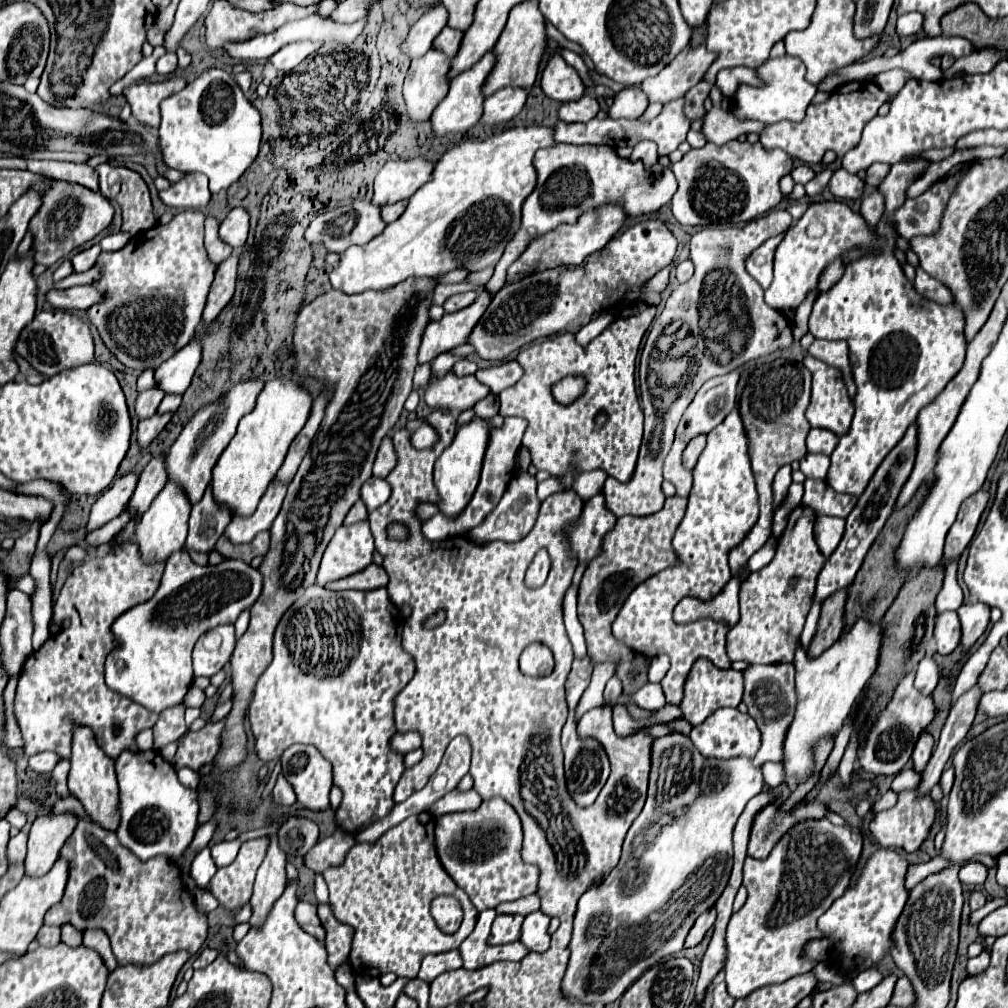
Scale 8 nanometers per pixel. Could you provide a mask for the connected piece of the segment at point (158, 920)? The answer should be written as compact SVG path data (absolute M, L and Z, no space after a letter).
M90 819L78 821L78 827L60 851L60 859L68 863L70 875L62 901L56 903L44 917L46 925L72 923L80 931L102 927L110 937L118 965L152 965L166 953L196 953L202 947L208 931L206 915L196 911L194 899L180 881L180 869L176 867L174 873L172 859L154 857L150 861L140 861L128 847L122 847L122 843L118 843L114 831L108 831Z

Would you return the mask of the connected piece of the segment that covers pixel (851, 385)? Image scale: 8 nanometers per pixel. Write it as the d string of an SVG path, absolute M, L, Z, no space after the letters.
M816 339L810 349L810 355L814 355L816 359L836 367L842 371L843 380L850 397L856 395L857 387L852 375L852 367L849 360L849 351L846 341L828 341L828 339Z

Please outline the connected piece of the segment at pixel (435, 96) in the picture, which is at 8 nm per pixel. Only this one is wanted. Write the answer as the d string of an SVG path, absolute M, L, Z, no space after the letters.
M430 49L422 59L414 59L404 81L404 103L412 123L428 121L432 111L446 97L446 71L450 59Z

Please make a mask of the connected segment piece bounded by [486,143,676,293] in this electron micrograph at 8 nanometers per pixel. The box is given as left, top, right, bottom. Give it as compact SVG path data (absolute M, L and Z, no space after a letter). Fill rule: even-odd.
M556 143L536 153L534 167L538 173L538 183L522 205L522 227L518 229L518 235L514 235L514 241L506 245L498 267L494 267L492 279L486 283L490 291L496 293L506 283L508 267L522 255L532 239L538 239L564 223L576 223L584 211L610 203L620 205L628 217L652 213L670 203L676 191L676 177L670 167L656 163L650 169L644 169L644 163L640 159L634 163L626 157L620 157L610 145Z

